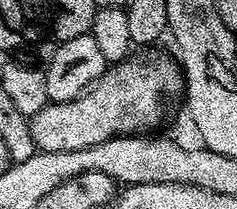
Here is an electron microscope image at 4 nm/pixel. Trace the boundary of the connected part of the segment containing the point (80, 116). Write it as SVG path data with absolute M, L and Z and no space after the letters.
M148 55L145 59L129 57L109 66L97 83L80 98L69 103L49 101L40 112L31 116L30 133L42 151L86 149L98 145L113 135L148 133L164 119L164 94L184 91L184 73L175 58Z

